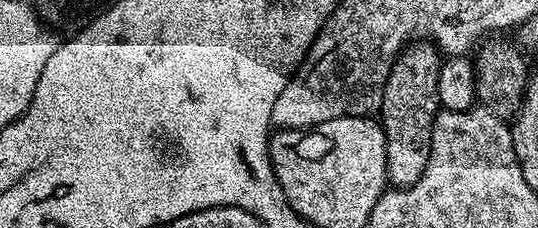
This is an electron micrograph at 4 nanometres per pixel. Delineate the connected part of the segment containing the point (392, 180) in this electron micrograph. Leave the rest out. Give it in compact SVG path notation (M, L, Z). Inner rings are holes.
M425 39L406 44L393 61L379 110L379 120L385 132L385 176L390 186L414 185L423 171L427 171L427 159L431 159L433 121L439 112L439 75L442 62L441 50Z

